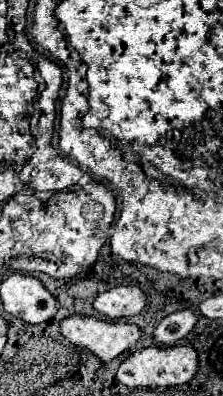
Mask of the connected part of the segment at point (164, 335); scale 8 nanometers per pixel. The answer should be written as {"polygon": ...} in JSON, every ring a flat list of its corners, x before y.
{"polygon":[[179,310,166,316,160,326,156,326,153,337,158,346,174,346,178,340,188,336,198,324,200,314,194,310]]}

